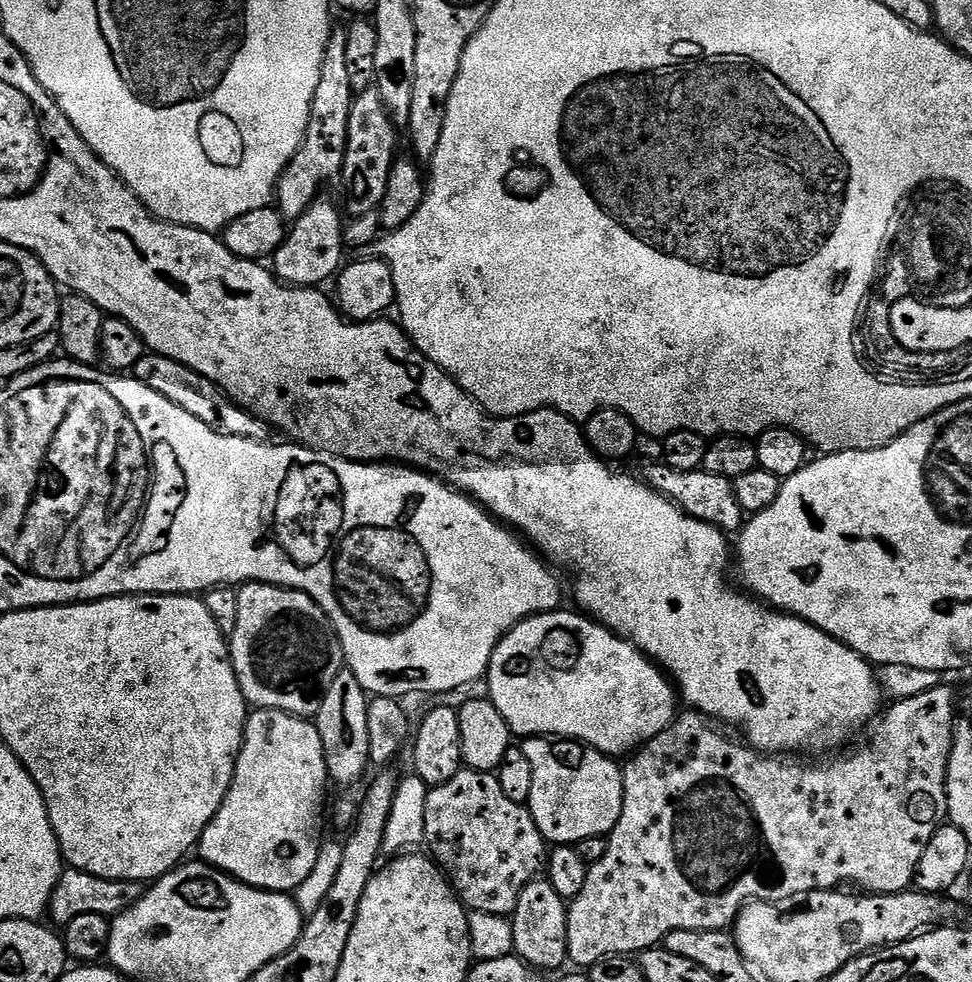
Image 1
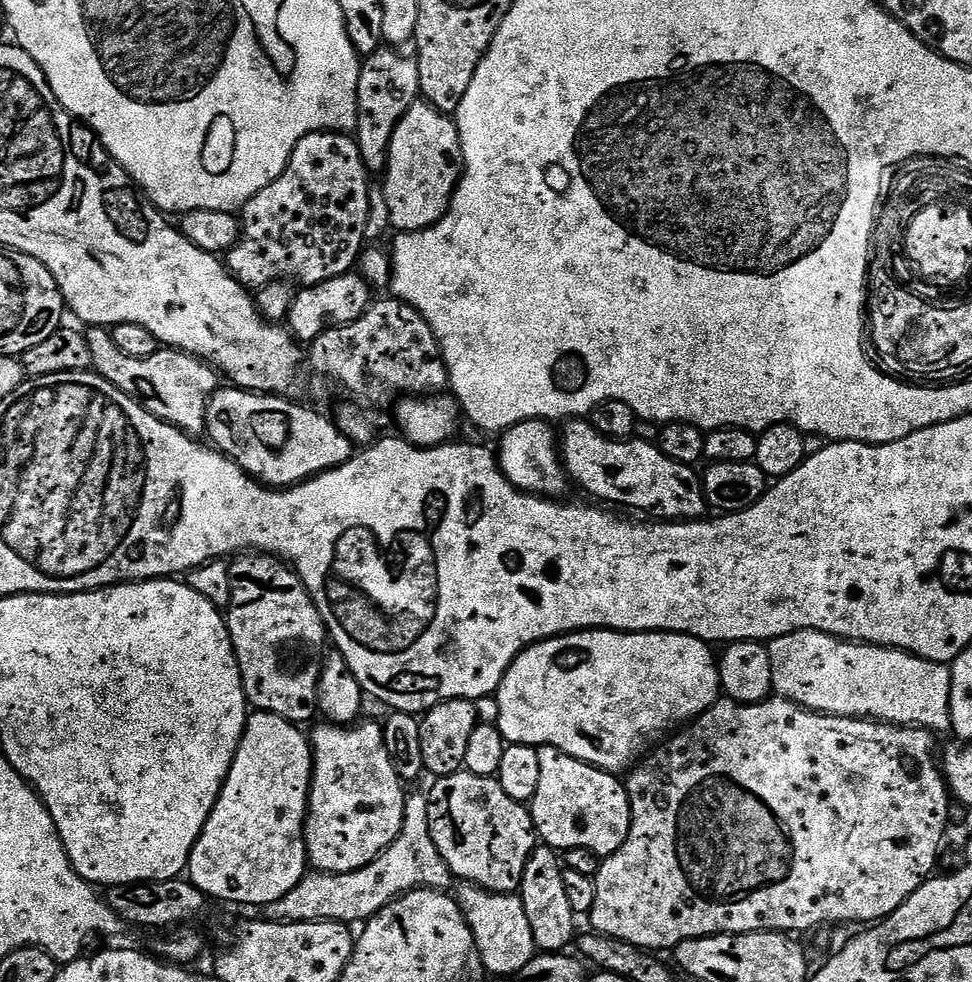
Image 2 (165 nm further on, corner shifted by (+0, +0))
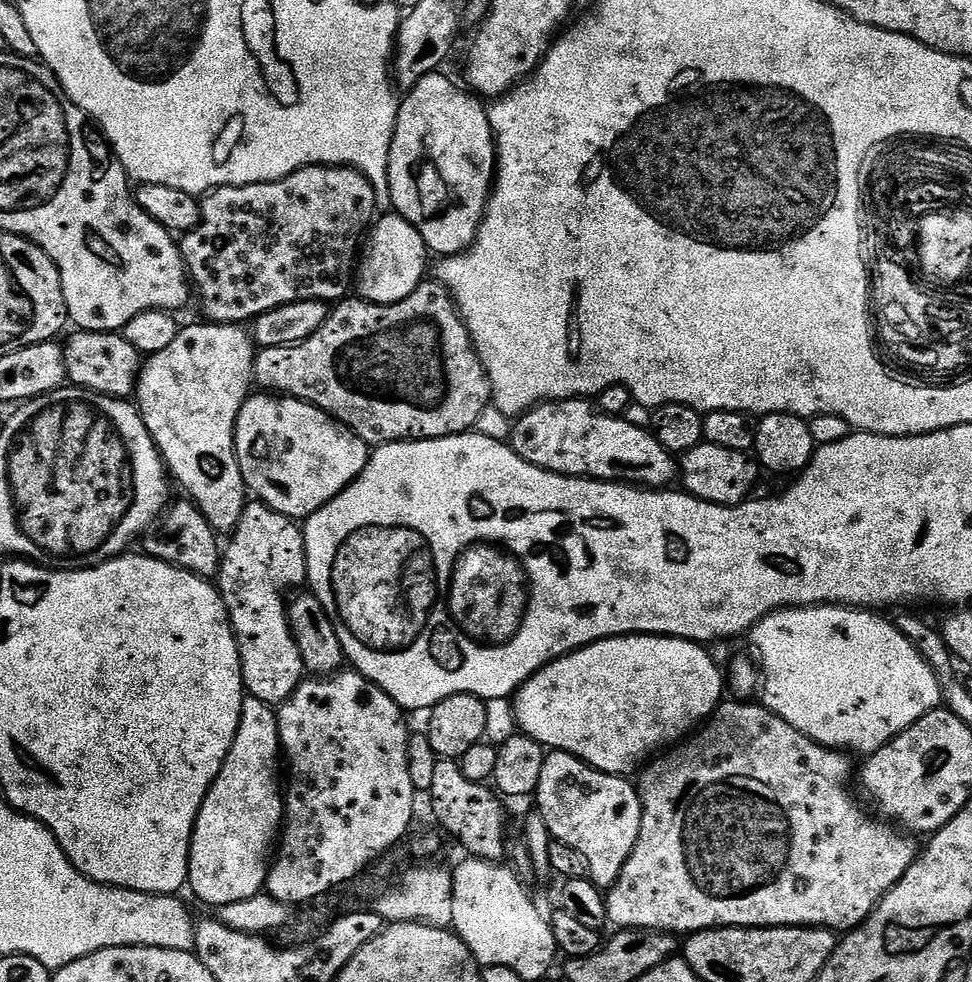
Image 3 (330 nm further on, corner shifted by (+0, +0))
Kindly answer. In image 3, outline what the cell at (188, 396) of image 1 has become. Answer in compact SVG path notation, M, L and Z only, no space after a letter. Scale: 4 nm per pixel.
M260 394L264 396L249 395L248 400L242 406L242 410L236 419L236 453L238 454L238 462L240 469L244 475L244 483L247 491L252 492L257 501L261 504L268 504L274 510L278 510L278 514L286 514L293 518L307 518L315 514L319 508L329 504L338 494L342 494L342 490L346 490L354 483L362 474L362 470L368 464L370 455L370 445L362 438L358 438L355 432L351 432L344 425L339 424L332 417L327 416L321 408L315 408L313 404L308 404L304 400L293 400L289 397L279 394Z

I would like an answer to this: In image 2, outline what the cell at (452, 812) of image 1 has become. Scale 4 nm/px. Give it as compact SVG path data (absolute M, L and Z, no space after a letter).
M461 770L449 776L441 776L433 784L436 785L426 792L430 838L434 838L434 846L438 846L438 854L442 854L453 877L457 881L476 885L488 892L519 893L523 870L538 845L531 811L514 798L510 798L510 794L502 790L500 781L490 776L479 776Z

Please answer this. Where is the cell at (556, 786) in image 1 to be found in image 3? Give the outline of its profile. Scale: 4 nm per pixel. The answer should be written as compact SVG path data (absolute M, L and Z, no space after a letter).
M552 750L545 755L542 778L534 793L535 807L545 819L552 840L566 842L590 862L593 884L607 890L616 883L638 842L642 806L635 783L623 776L600 772L569 752Z

